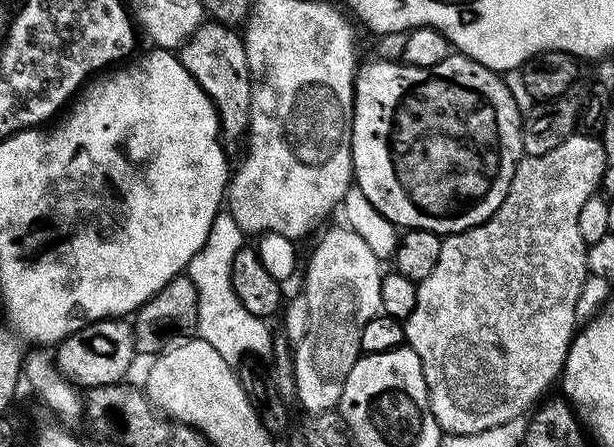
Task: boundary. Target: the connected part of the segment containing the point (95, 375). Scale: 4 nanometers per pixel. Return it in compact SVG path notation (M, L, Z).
M106 317L85 325L79 333L59 341L52 353L54 365L70 382L83 390L101 385L117 385L127 380L126 372L134 365L134 327L122 317Z

